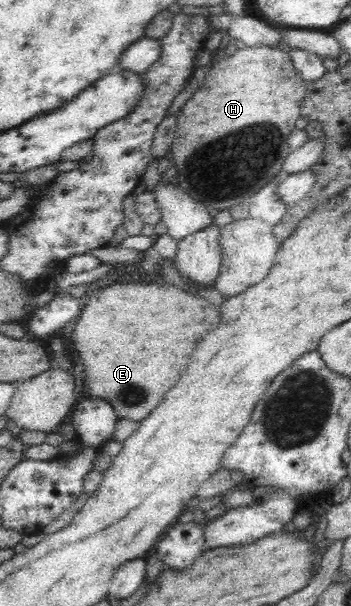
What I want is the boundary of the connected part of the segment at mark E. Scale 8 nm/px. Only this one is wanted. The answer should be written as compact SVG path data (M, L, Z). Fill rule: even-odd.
M113 283L105 289L96 289L95 284L87 284L85 297L89 297L89 301L85 302L83 313L73 329L75 349L87 371L87 377L83 377L87 383L87 395L111 403L119 420L141 422L177 383L195 345L213 325L221 321L221 313L207 299L183 291L175 285Z

